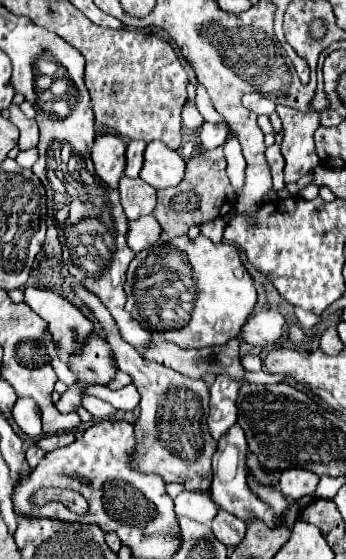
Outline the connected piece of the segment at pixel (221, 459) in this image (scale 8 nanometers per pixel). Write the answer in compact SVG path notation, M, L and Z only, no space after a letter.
M233 424L231 430L227 430L227 434L223 438L219 438L217 442L217 452L213 458L213 486L211 486L211 496L213 500L227 512L235 514L237 518L241 518L243 522L253 522L253 520L261 520L267 524L267 528L277 528L277 526L285 526L285 528L293 528L297 516L299 516L299 504L291 504L281 518L275 516L275 512L271 510L271 506L267 506L267 502L263 502L261 498L255 496L255 492L249 488L247 484L247 476L251 474L247 468L247 440L243 434L243 428L239 424Z

